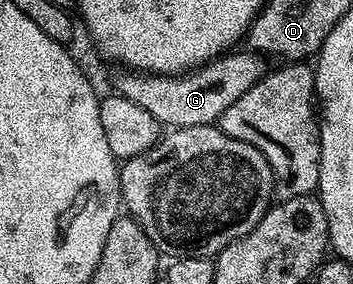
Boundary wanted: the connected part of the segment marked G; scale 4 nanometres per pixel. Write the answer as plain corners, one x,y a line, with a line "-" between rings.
228,51
208,61
207,64
200,65
197,69
189,69
186,73
174,75
119,71
115,77
114,92
125,99
133,99
133,103
137,103
137,107
145,107
145,111
149,111
149,115
153,115
153,119
157,119
160,126
184,129
194,125
213,125
218,122
221,114
229,111
229,107
233,107
233,103
237,103
237,99
241,99
241,95
245,95
245,91
249,91
249,87
253,87
259,82
269,69
269,65
266,65
268,62
256,52
235,52
239,51

